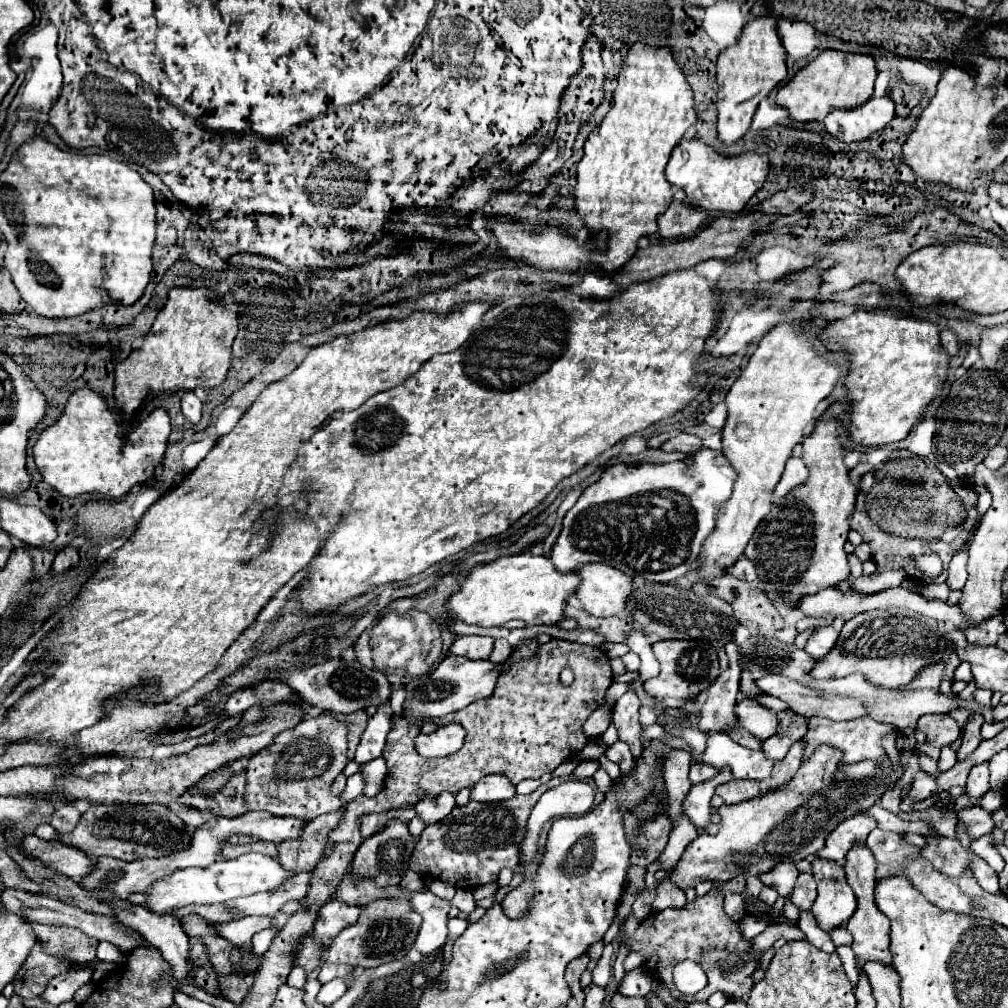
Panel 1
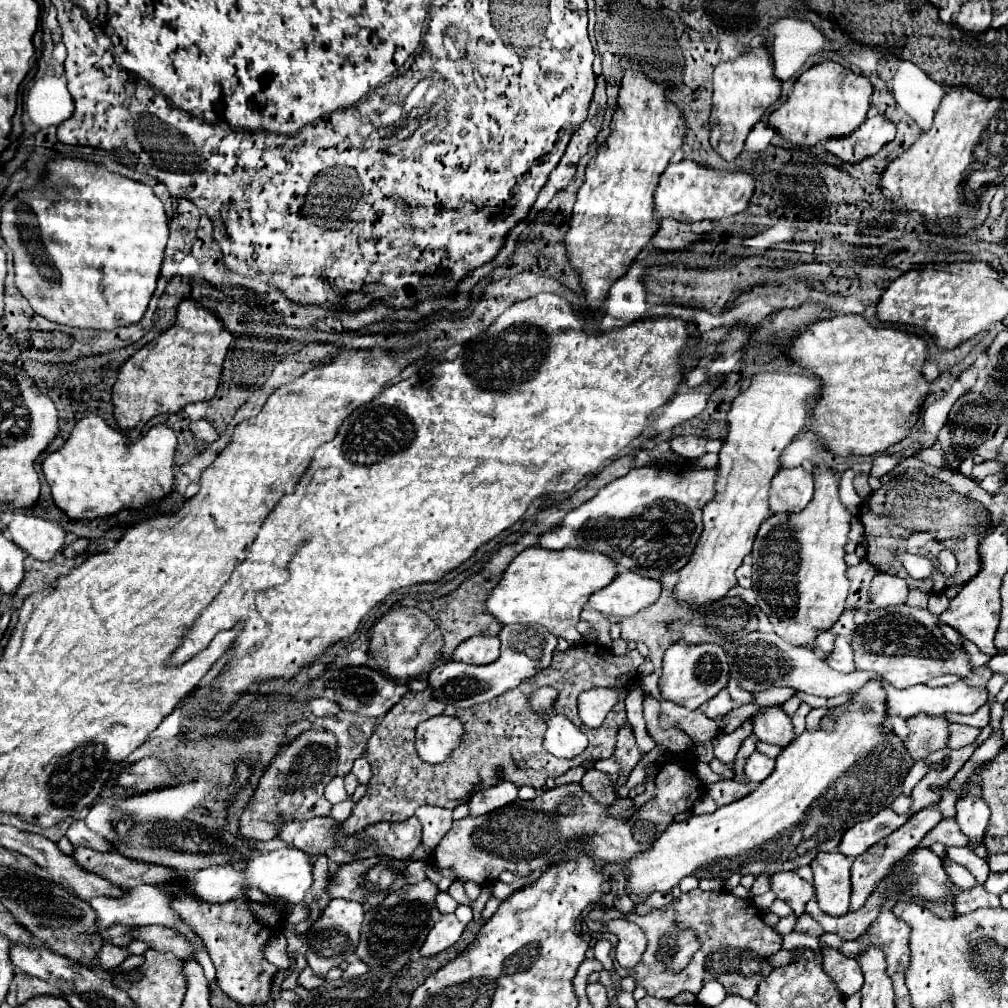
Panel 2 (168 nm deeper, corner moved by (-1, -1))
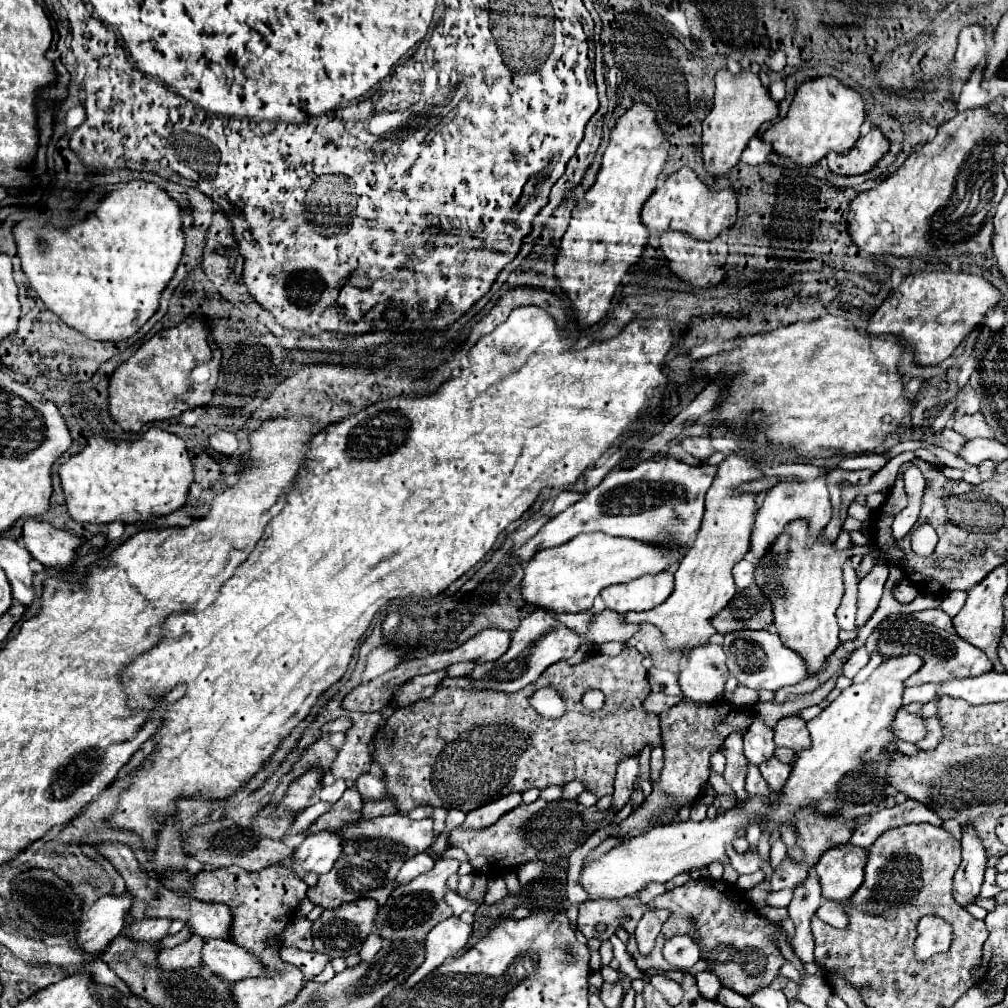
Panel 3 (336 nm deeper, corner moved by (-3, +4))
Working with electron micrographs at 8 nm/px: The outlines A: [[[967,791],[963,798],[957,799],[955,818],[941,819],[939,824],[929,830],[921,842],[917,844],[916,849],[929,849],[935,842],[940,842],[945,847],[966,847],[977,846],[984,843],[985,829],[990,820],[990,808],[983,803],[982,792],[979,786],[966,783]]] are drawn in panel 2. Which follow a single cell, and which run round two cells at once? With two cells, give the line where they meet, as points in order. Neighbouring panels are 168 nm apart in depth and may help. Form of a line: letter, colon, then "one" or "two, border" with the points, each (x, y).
A: two, border (955, 818), (954, 820), (959, 830), (967, 838), (968, 844)

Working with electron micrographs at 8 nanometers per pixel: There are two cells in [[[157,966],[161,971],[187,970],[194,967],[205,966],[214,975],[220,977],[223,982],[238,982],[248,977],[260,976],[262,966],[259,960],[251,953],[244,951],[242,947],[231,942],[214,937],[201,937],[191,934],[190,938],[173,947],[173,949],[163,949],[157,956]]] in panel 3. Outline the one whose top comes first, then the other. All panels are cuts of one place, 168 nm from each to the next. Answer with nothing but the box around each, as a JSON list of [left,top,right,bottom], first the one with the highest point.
[[157,934,202,971],[201,937,262,982]]

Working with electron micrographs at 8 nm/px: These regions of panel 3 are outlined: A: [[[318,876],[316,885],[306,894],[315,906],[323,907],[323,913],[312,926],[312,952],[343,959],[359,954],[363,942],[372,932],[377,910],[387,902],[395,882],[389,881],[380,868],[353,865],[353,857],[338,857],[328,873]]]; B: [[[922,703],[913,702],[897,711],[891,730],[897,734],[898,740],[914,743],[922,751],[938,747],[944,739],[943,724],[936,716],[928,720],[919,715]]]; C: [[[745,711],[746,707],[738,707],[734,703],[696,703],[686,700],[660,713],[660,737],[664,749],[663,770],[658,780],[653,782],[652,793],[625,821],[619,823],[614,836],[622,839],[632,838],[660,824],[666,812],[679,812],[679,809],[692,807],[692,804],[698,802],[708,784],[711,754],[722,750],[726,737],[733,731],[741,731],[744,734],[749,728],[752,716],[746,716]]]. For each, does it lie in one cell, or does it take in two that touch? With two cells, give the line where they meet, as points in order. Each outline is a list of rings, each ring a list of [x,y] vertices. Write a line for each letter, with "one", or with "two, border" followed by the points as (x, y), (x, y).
A: two, border (380, 905), (372, 898), (357, 898), (345, 901), (334, 908), (325, 908), (323, 910)
B: two, border (926, 720), (927, 731), (925, 738), (915, 743)
C: one

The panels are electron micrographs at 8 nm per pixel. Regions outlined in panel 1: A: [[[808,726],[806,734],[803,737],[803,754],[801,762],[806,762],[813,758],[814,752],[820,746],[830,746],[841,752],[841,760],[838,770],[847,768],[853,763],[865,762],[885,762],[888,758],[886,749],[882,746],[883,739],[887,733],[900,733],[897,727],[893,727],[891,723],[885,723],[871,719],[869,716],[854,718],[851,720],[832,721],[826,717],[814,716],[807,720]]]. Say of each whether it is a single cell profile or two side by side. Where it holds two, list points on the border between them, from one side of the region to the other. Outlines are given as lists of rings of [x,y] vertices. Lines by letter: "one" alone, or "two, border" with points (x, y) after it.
A: one

